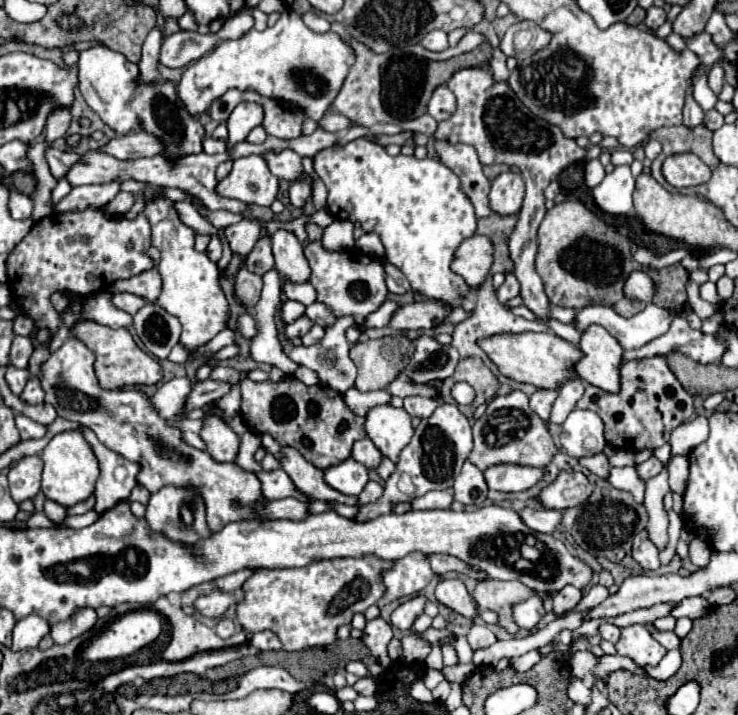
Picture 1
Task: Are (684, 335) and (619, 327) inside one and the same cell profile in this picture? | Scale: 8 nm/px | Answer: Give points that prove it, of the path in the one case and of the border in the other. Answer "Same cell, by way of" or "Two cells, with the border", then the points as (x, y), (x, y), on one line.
Two cells, with the border (624, 350), (640, 349), (649, 341), (665, 334), (669, 330), (670, 322), (672, 322), (675, 315)

